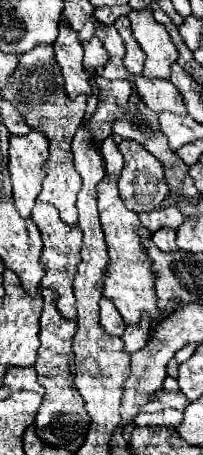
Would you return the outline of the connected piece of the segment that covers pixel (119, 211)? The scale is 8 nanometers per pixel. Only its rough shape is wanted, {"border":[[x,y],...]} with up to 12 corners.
{"border":[[118,176],[98,184],[108,244],[108,296],[126,324],[156,308],[150,232],[118,194]]}

